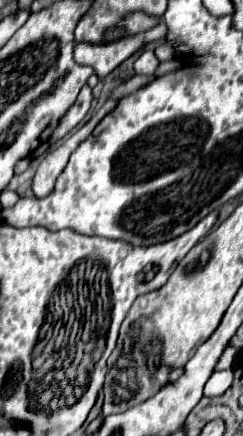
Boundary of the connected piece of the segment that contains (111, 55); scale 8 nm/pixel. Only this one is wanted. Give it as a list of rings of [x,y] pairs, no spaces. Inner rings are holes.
[[[157,24],[145,32],[139,32],[135,36],[119,38],[113,44],[101,46],[101,44],[77,44],[75,46],[75,60],[77,64],[91,66],[99,78],[107,76],[111,70],[115,70],[123,60],[127,60],[131,54],[143,48],[143,44],[149,44],[153,40],[163,38],[163,24]]]

